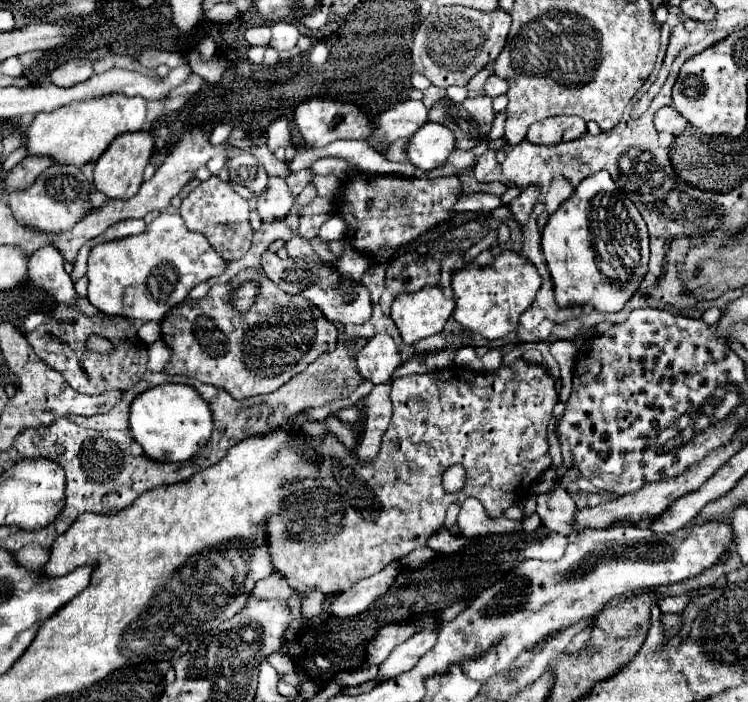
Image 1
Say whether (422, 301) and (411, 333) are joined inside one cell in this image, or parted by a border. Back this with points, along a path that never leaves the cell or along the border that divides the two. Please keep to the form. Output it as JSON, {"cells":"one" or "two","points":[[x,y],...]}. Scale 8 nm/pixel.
{"cells":"one","points":[[408,315]]}

